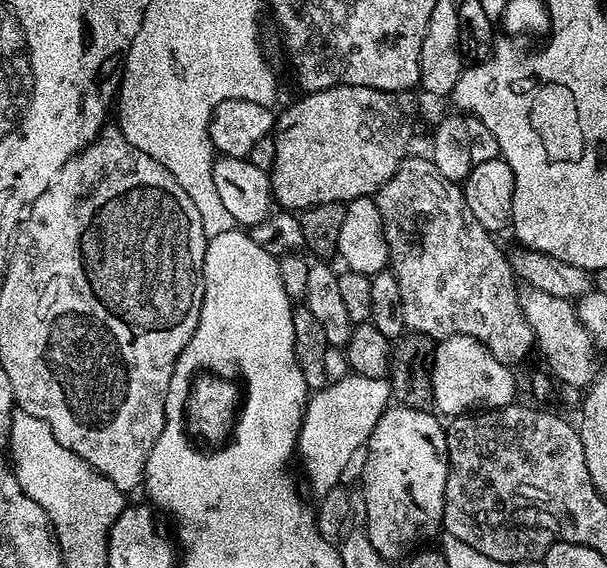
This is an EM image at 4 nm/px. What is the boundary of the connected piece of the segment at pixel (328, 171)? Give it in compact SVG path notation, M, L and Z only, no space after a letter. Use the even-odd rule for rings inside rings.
M338 84L332 88L326 88L320 92L308 92L300 95L300 100L296 104L291 104L282 113L278 113L275 127L273 129L273 139L275 141L275 161L270 170L271 194L277 201L278 207L283 210L302 210L312 208L318 204L342 204L346 205L349 200L362 200L374 197L375 193L393 174L401 167L403 161L409 155L407 147L411 144L411 135L415 132L415 100L411 97L410 91L386 92L377 90L369 86L357 86L356 84Z

